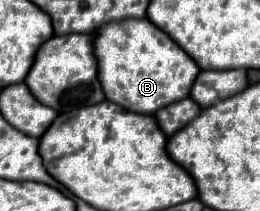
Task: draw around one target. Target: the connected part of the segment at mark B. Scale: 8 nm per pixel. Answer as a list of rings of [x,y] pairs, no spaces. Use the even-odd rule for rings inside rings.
[[[150,20],[112,22],[112,26],[104,26],[104,30],[98,30],[96,32],[96,58],[100,58],[100,82],[104,82],[106,98],[138,114],[156,114],[160,108],[188,98],[192,84],[196,76],[200,74],[198,64],[166,32],[162,32]]]

